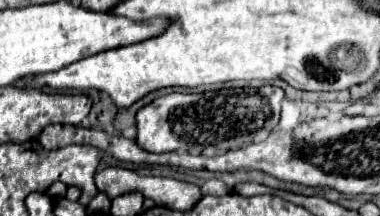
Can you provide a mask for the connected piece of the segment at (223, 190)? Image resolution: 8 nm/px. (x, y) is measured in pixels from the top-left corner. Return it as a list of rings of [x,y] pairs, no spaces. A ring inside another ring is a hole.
[[[210,179],[200,187],[200,191],[202,191],[202,195],[226,195],[228,187],[218,179]]]

